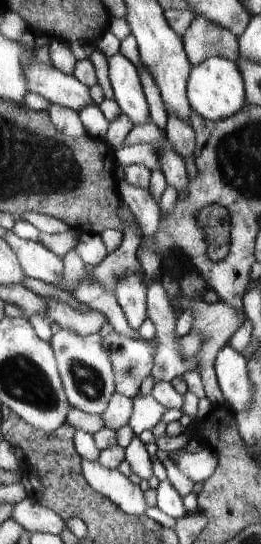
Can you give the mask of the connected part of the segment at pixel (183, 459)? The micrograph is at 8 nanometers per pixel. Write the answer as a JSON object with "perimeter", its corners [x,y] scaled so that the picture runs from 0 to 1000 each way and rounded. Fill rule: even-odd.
{"perimeter":[[[793,822],[759,833],[697,833],[667,847],[678,860],[743,888],[797,881],[835,855],[835,835]]]}

